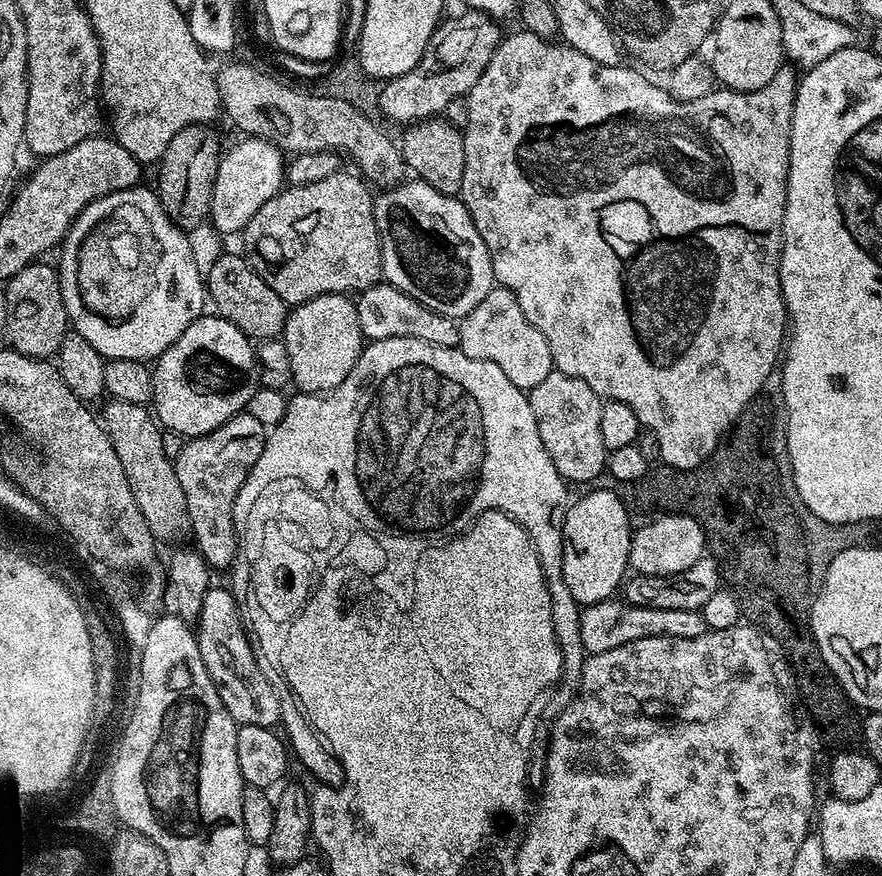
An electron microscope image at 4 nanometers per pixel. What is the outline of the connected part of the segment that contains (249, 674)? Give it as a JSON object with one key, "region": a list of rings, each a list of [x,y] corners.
{"region":[[[213,586],[202,598],[202,614],[195,621],[194,631],[202,662],[237,725],[253,724],[275,729],[282,720],[282,701],[255,660],[254,650],[240,619],[240,605],[231,587]]]}

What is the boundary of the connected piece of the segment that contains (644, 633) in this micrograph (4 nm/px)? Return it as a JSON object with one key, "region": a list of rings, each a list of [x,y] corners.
{"region":[[[623,598],[603,600],[597,604],[581,607],[580,629],[585,653],[594,656],[614,650],[618,646],[626,646],[626,642],[638,642],[642,638],[658,638],[659,636],[698,638],[710,631],[703,611],[662,610],[658,606],[629,604]]]}

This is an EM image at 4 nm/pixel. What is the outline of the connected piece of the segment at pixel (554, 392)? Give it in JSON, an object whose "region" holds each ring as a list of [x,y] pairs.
{"region":[[[553,370],[543,382],[538,382],[527,393],[530,410],[534,410],[534,422],[538,422],[538,434],[542,438],[542,446],[546,446],[546,454],[550,454],[550,462],[558,470],[558,474],[569,485],[588,484],[606,472],[606,449],[602,442],[602,398],[586,382],[578,378],[570,378],[566,374]]]}

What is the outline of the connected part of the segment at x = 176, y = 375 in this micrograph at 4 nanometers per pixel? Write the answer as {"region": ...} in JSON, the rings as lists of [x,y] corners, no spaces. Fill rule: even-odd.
{"region":[[[201,314],[199,318],[161,356],[156,357],[152,368],[154,394],[151,407],[161,425],[169,432],[177,432],[185,438],[201,436],[222,426],[231,416],[245,411],[250,398],[260,384],[260,369],[256,362],[253,341],[234,322],[218,314]]]}

